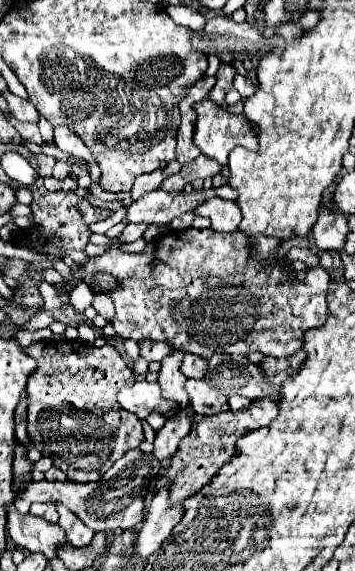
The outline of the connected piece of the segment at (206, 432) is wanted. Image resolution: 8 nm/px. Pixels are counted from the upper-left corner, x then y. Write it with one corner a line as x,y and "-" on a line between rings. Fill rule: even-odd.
266,396
255,399
243,411
227,411
212,415
212,417
202,417
196,419
196,423
192,425
192,431
186,439
182,439
178,453
172,459
172,465
166,469
166,475
160,477
158,487
162,487
168,479
172,479
172,501
184,501
192,495
196,495
204,485
208,485
212,481
212,477
218,475
218,471
222,469
222,465
226,461
230,461
230,457
236,453
236,441
250,429
258,429
268,425
274,417
278,415
278,405
276,399

